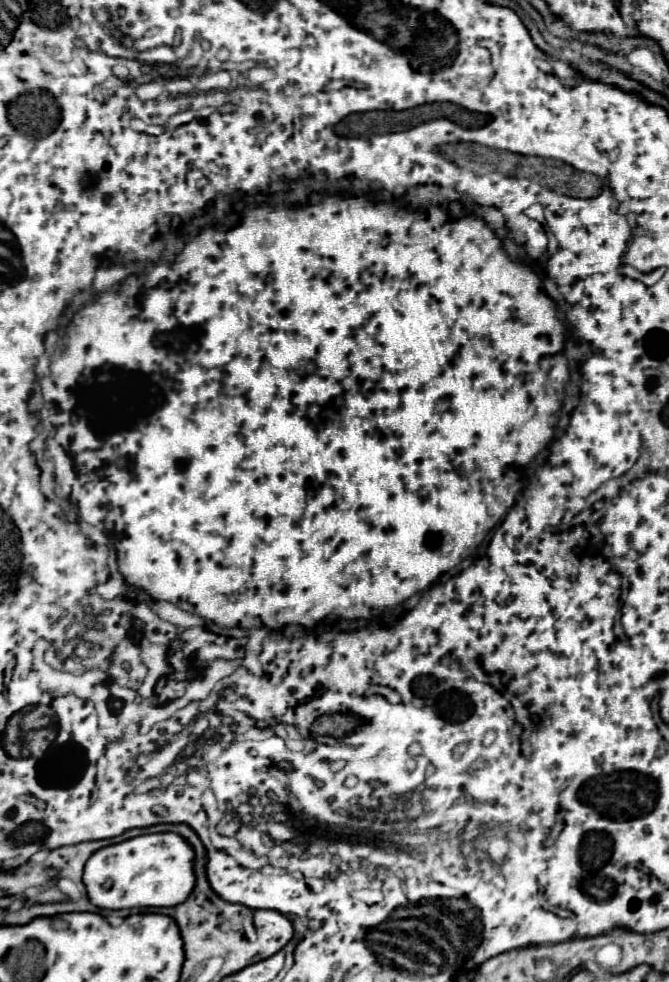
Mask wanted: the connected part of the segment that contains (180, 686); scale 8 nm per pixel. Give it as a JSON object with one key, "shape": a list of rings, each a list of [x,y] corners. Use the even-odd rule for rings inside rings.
{"shape":[[[159,681],[155,687],[155,693],[159,695],[161,701],[167,699],[177,699],[185,691],[185,683],[175,683],[175,681]]]}

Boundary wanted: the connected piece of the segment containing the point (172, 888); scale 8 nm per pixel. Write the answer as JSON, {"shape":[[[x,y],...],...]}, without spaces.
{"shape":[[[177,833],[141,835],[93,853],[85,865],[83,883],[91,903],[105,909],[173,907],[183,903],[195,887],[195,851]]]}

